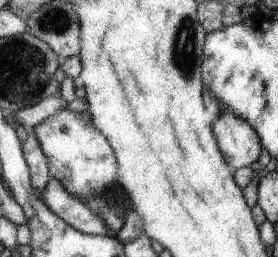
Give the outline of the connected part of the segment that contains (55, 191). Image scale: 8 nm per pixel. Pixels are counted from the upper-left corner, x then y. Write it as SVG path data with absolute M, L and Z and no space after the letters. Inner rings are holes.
M49 177L39 198L41 198L41 202L43 202L47 208L51 209L51 212L54 212L68 225L71 225L71 228L77 229L79 232L88 235L115 237L110 236L112 232L105 226L103 219L100 216L97 216L92 210L89 210L89 208L87 208L81 201L77 200L77 198L72 197L68 192L65 192L65 189L59 182L57 182L56 178Z

